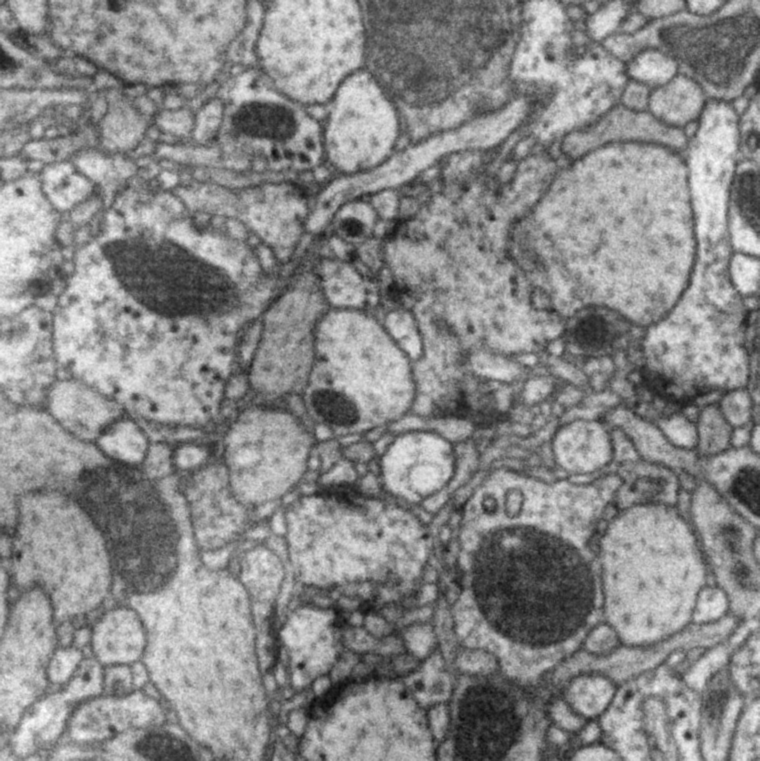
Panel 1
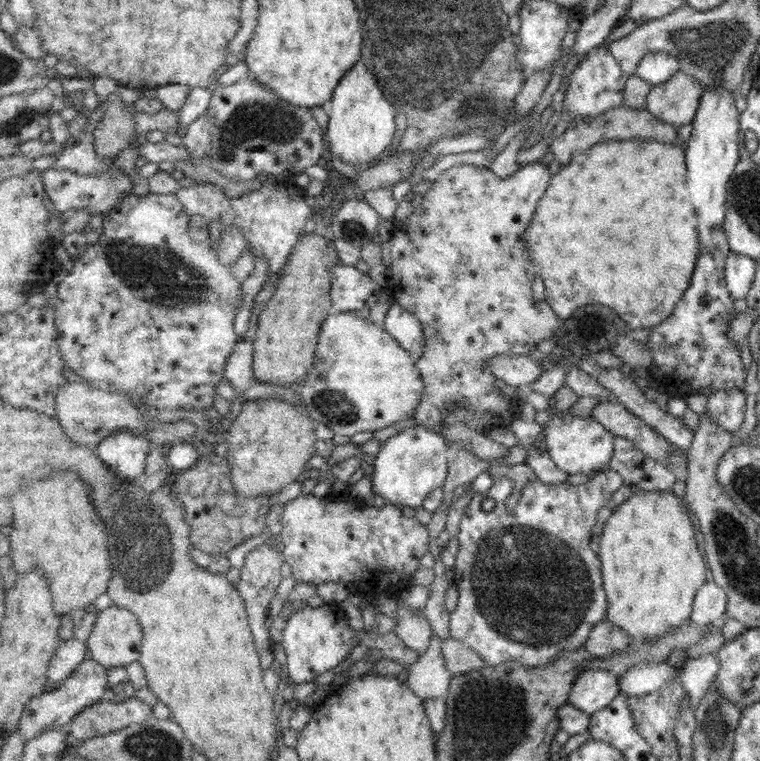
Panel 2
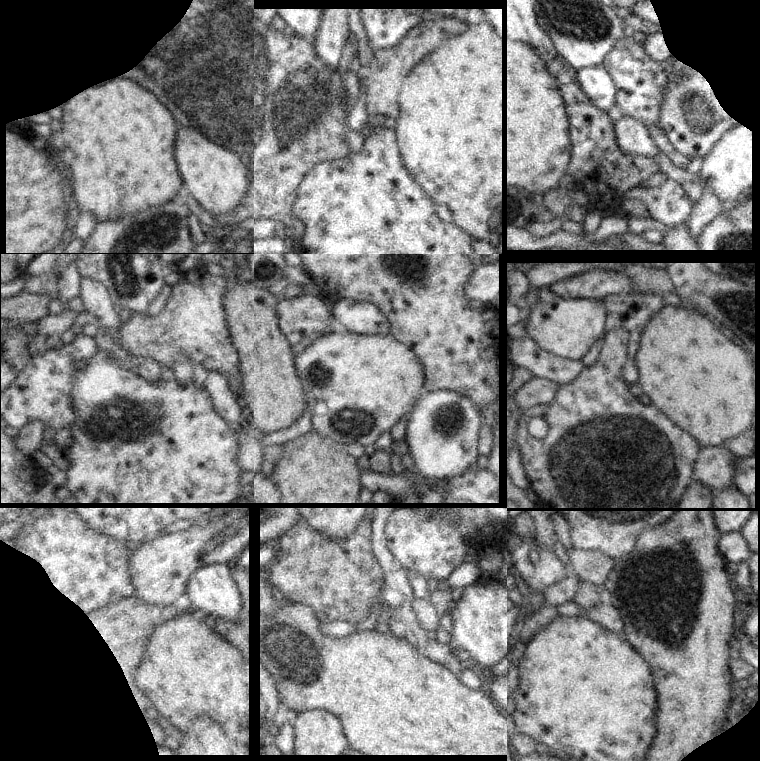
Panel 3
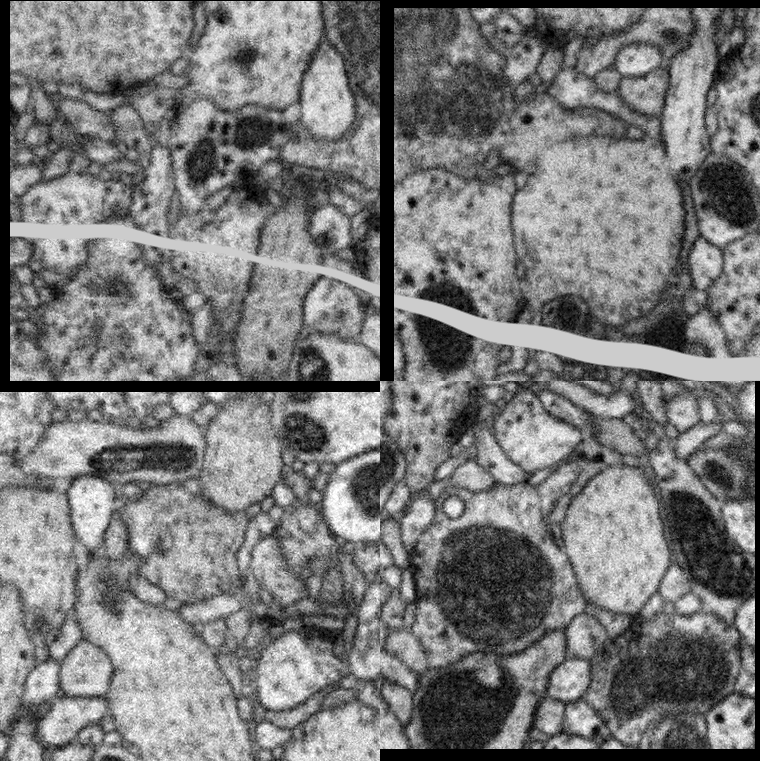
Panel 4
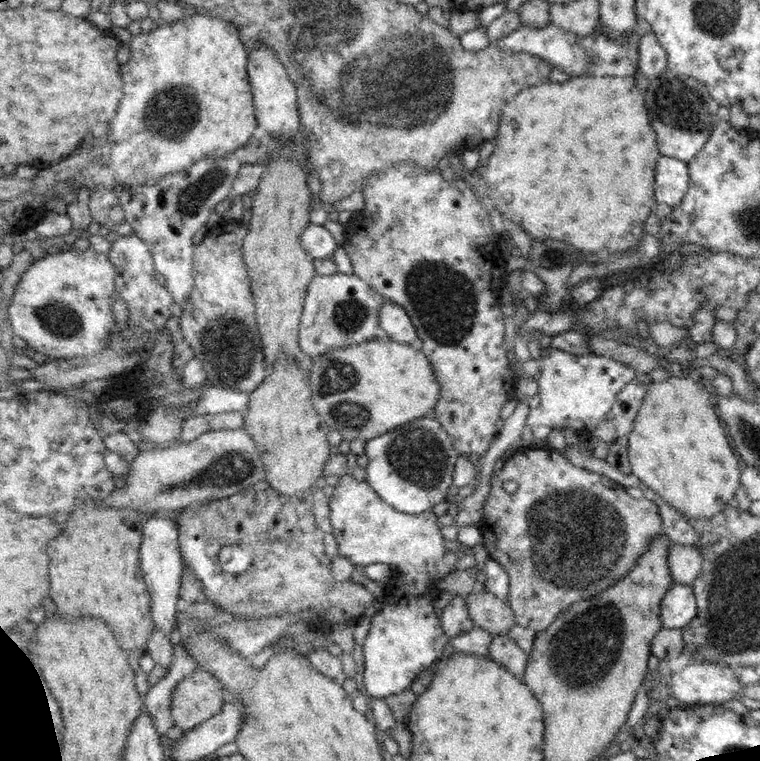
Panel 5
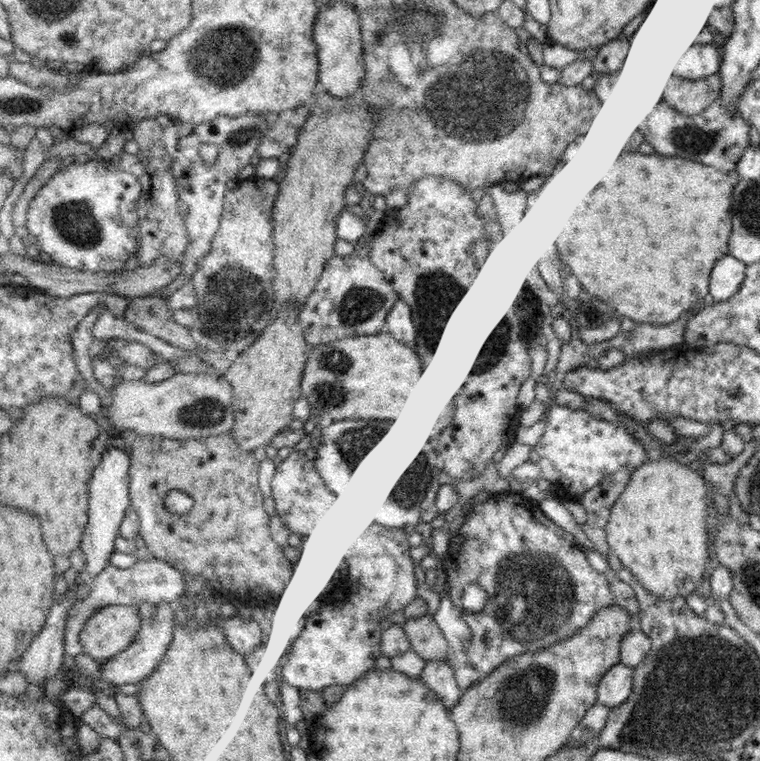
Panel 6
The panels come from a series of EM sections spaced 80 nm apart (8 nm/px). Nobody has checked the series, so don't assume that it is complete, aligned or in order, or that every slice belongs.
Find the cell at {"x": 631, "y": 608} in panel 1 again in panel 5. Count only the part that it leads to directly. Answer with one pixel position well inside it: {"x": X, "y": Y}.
{"x": 679, "y": 447}

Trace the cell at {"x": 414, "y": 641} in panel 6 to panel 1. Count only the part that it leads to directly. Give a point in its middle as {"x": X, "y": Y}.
{"x": 470, "y": 661}

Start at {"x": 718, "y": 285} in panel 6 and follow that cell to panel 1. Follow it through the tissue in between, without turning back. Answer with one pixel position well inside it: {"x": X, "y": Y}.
{"x": 746, "y": 273}

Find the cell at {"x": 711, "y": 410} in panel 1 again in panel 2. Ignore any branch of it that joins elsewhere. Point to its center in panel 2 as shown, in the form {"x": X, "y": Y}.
{"x": 730, "y": 537}

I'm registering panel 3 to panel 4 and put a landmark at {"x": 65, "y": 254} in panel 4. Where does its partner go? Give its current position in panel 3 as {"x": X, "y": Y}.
{"x": 62, "y": 421}

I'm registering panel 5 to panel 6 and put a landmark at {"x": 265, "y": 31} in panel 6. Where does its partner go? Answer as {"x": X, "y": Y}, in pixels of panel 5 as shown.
{"x": 197, "y": 84}

